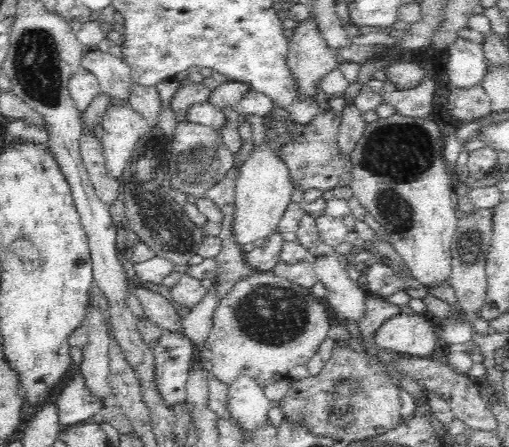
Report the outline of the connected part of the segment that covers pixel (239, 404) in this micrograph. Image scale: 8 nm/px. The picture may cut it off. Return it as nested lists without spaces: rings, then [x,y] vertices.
[[[237,376],[228,385],[229,412],[235,420],[240,420],[240,424],[245,430],[253,431],[268,418],[270,400],[265,397],[263,388],[258,382],[249,376]]]

